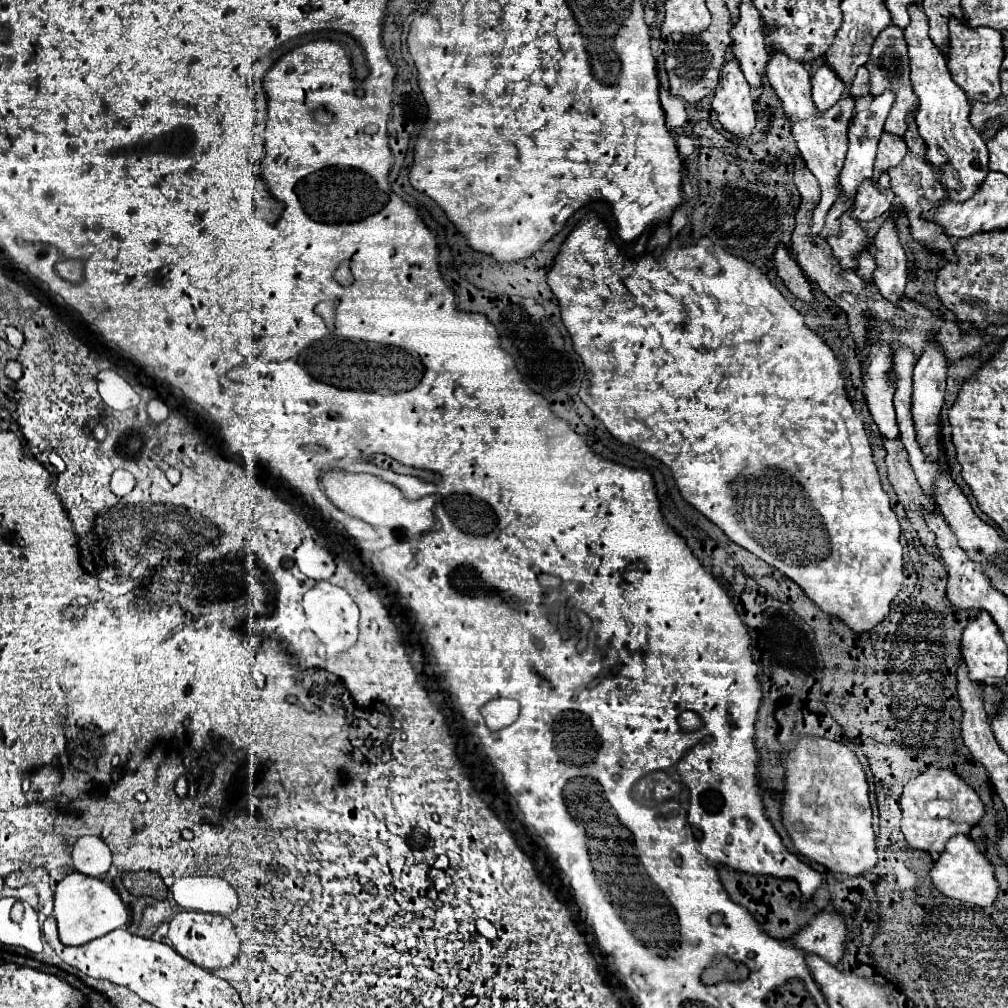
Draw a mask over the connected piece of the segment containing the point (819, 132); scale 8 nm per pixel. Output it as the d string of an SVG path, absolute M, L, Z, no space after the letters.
M772 49L770 53L770 61L766 65L766 75L768 81L772 85L772 89L776 91L776 95L782 101L784 113L788 117L788 121L792 123L792 135L798 143L798 151L800 157L804 157L806 167L810 169L810 173L818 179L820 189L822 189L822 199L816 207L816 211L812 213L812 231L810 237L812 241L816 241L816 237L822 233L824 229L824 221L826 215L830 211L830 207L836 203L838 199L838 175L840 169L844 165L844 157L846 157L846 149L848 149L848 123L852 117L852 109L854 109L854 99L852 97L842 97L832 109L828 109L826 113L822 113L818 117L816 107L812 103L810 97L810 75L806 71L806 67L798 61L788 59L788 55Z

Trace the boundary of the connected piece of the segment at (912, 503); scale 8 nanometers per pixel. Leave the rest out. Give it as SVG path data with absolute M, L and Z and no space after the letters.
M894 439L894 441L884 441L884 447L888 451L888 455L886 455L888 479L890 479L896 495L898 495L898 501L904 505L908 521L924 537L932 535L926 527L924 513L936 511L936 505L932 503L932 499L928 495L924 495L922 487L918 485L914 471L908 463L908 455L906 455L904 445L900 443L900 439Z

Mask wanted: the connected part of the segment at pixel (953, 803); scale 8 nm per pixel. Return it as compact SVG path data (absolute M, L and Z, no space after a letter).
M930 767L916 779L904 785L902 797L902 833L912 849L920 849L932 855L944 851L944 845L950 837L958 833L970 833L970 829L982 819L984 803L978 793L960 779L952 769Z

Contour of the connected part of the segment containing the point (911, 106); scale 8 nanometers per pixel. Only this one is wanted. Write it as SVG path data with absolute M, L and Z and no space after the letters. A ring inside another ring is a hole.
M888 25L874 41L872 45L872 53L870 53L870 61L866 63L866 69L870 71L870 95L876 97L884 91L894 91L896 101L886 117L886 121L890 121L890 125L884 125L884 131L894 133L894 135L904 135L904 129L908 123L908 115L916 115L916 93L912 93L912 83L908 81L908 47L904 41L904 33L896 27L896 25ZM902 123L902 125L896 125Z

